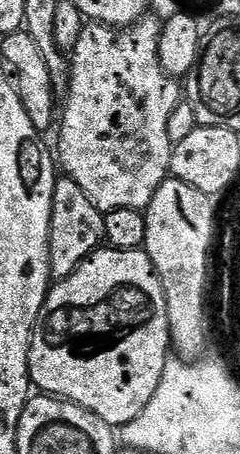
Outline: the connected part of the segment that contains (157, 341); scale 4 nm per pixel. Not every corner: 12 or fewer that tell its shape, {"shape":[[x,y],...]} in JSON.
{"shape":[[98,248],[29,346],[42,395],[126,426],[171,357],[163,284]]}

